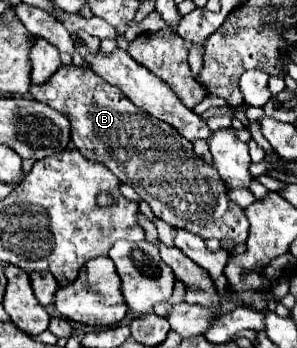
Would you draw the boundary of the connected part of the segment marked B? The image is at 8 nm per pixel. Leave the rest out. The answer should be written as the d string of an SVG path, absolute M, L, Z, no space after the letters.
M62 64L44 84L32 84L28 92L34 100L50 104L62 114L66 114L70 118L70 136L76 148L86 158L108 166L122 182L130 184L138 192L138 196L150 204L152 212L164 222L168 222L170 226L192 230L204 240L230 238L234 242L244 242L248 238L248 218L244 210L228 198L228 188L224 186L224 182L220 182L220 176L216 174L216 170L204 164L202 158L198 158L192 152L192 144L180 138L180 134L172 130L172 126L144 114L144 110L136 108L124 96L124 92L120 92L120 88L102 80L92 68Z

